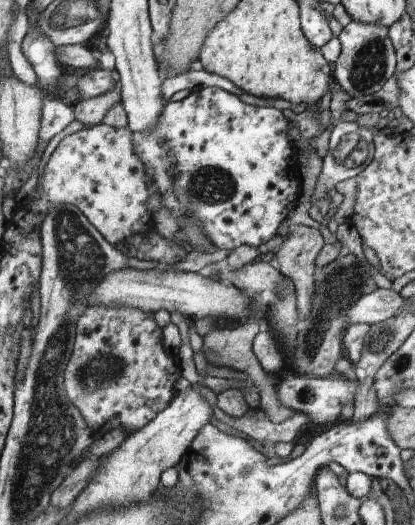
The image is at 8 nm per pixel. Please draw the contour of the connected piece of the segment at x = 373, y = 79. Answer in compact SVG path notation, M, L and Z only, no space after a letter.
M351 21L340 32L338 39L341 53L332 65L332 79L336 80L352 99L376 94L395 74L396 51L392 46L388 30L389 28L380 24L360 24Z

